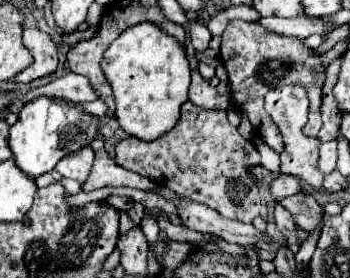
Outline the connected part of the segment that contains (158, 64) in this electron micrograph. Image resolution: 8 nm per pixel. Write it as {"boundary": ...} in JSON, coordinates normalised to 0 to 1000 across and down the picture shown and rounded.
{"boundary":[[[411,83],[360,104],[303,176],[286,227],[331,363],[331,435],[349,471],[400,507],[446,507],[514,428],[514,392],[537,363],[543,219],[497,133],[457,119],[446,90]]]}

